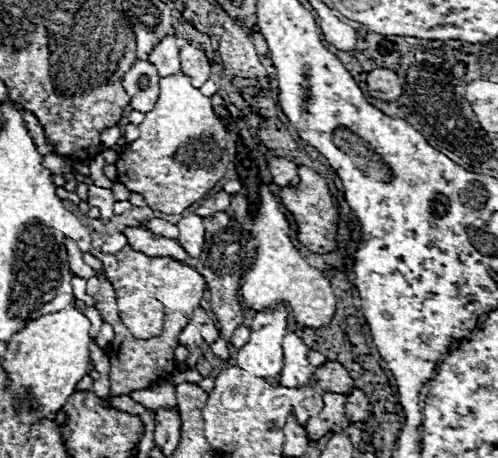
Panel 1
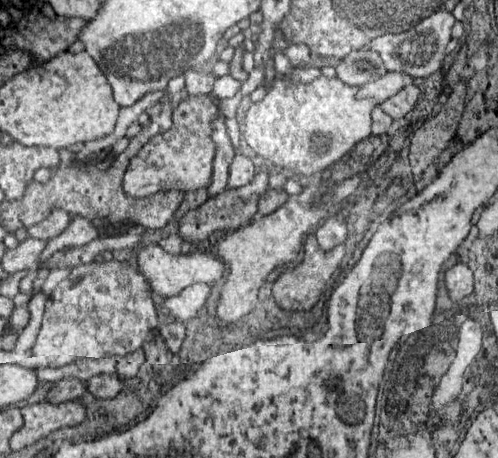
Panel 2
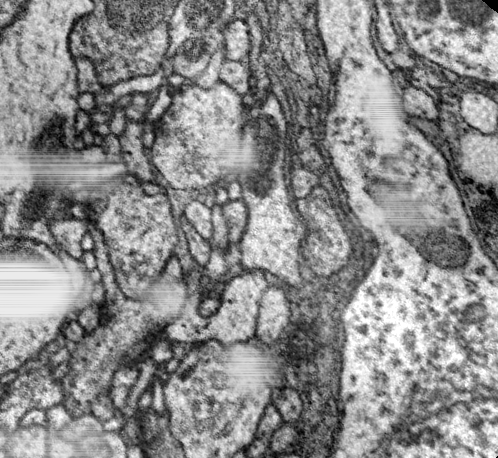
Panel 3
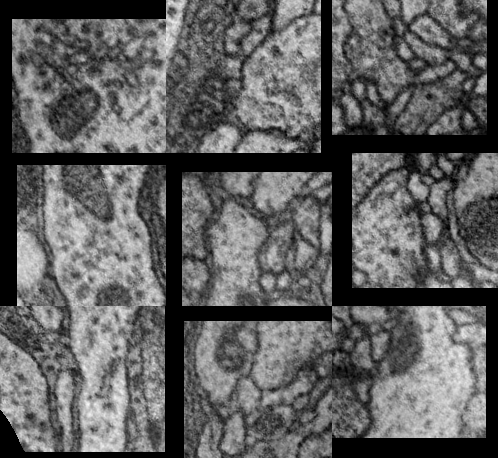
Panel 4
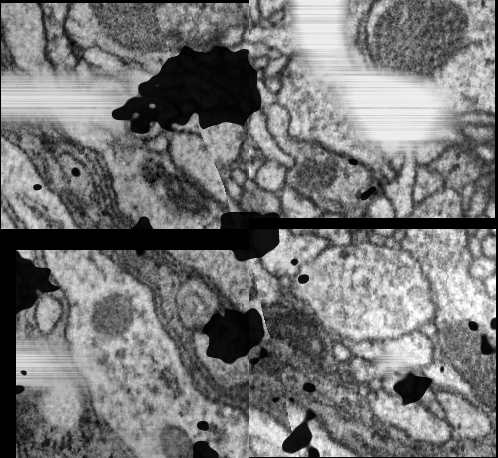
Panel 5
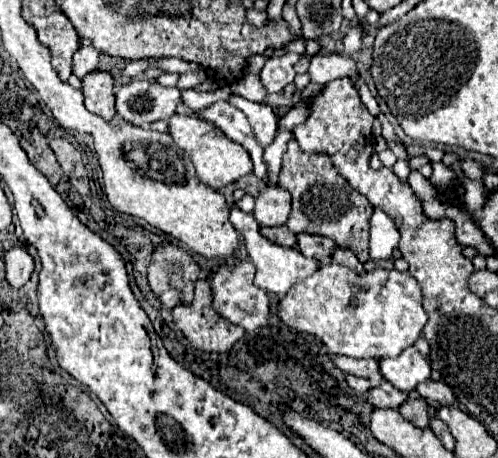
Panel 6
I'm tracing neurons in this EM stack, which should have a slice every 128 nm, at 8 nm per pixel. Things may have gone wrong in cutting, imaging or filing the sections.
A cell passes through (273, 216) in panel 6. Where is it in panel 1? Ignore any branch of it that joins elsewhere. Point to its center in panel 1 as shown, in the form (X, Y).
(191, 239)

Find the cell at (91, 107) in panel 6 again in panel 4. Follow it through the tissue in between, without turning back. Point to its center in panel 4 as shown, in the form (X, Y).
(233, 443)

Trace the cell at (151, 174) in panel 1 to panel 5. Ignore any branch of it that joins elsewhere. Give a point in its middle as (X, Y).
(215, 137)

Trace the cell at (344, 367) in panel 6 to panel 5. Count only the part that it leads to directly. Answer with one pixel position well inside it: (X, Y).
(369, 351)

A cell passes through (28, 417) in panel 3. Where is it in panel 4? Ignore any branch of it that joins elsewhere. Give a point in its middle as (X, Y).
(463, 59)

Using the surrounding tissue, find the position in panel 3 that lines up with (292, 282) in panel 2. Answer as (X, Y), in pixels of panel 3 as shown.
(309, 240)

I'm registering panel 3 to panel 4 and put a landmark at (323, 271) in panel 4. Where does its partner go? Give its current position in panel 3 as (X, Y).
(185, 220)

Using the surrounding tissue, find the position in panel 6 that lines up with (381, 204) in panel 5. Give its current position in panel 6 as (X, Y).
(390, 234)

